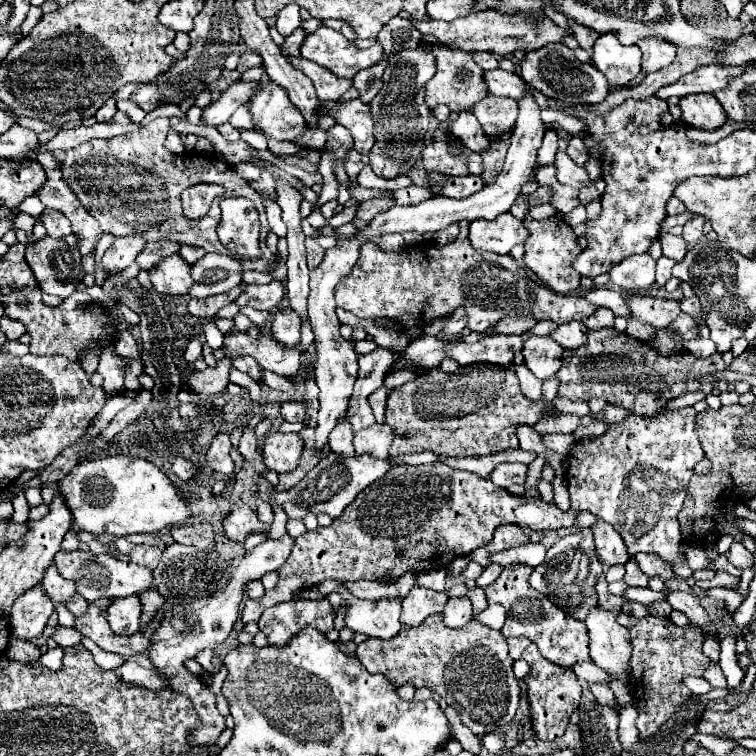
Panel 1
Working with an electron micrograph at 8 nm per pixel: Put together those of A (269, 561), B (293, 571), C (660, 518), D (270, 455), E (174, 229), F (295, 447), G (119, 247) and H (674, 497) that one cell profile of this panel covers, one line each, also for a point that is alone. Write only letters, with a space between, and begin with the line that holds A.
A
B
C H
D F
E
G

